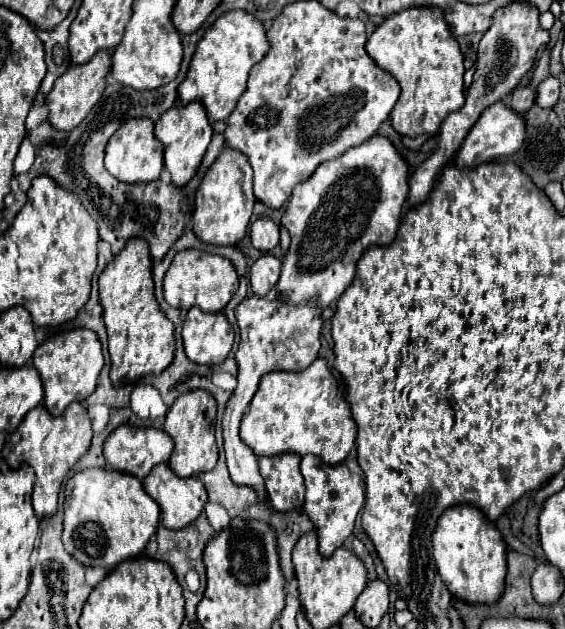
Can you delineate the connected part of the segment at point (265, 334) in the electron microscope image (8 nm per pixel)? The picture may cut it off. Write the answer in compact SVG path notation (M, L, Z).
M373 136L361 146L349 148L341 158L319 164L317 170L309 180L299 184L293 190L293 196L285 208L285 214L281 218L281 226L287 228L291 236L291 248L287 256L283 258L283 270L277 286L265 294L265 296L247 296L241 306L237 306L235 316L237 324L241 330L241 342L235 352L237 358L237 388L227 402L225 416L223 416L223 440L225 440L225 456L227 456L227 466L231 480L235 484L245 484L257 490L261 498L265 498L265 486L257 468L257 456L253 450L241 440L239 436L239 426L245 416L245 410L249 408L259 380L263 374L271 370L303 370L307 368L319 352L319 334L321 334L321 312L325 306L331 302L339 300L339 296L347 290L355 276L355 264L361 258L363 250L373 246L373 244L391 244L399 222L403 208L407 204L407 194L409 194L409 164L405 158L395 150L395 146L383 138L383 136Z

